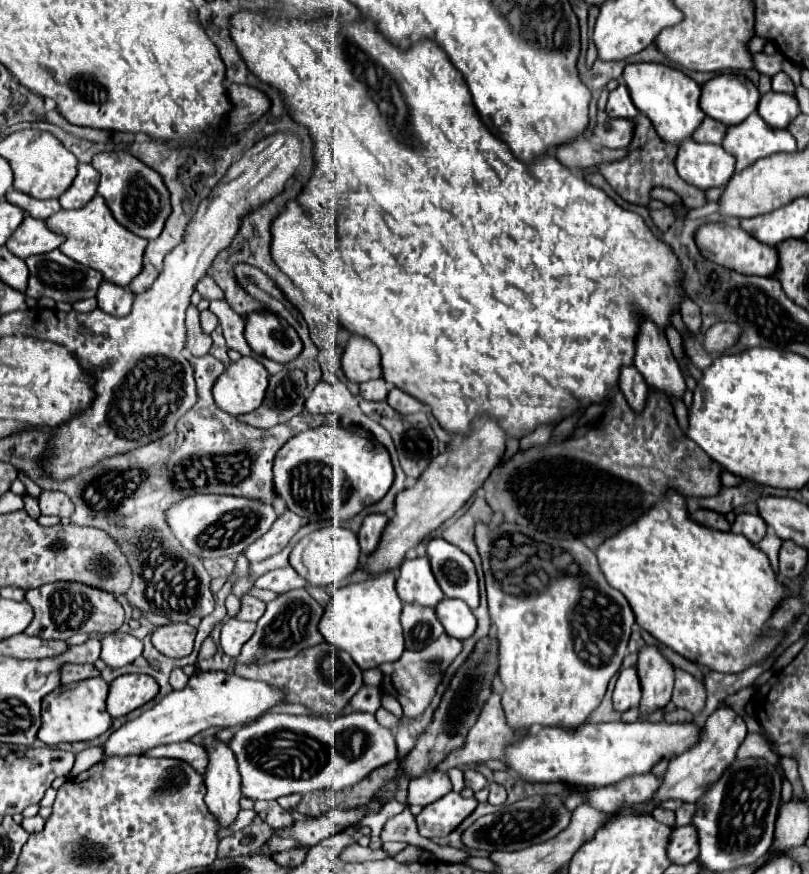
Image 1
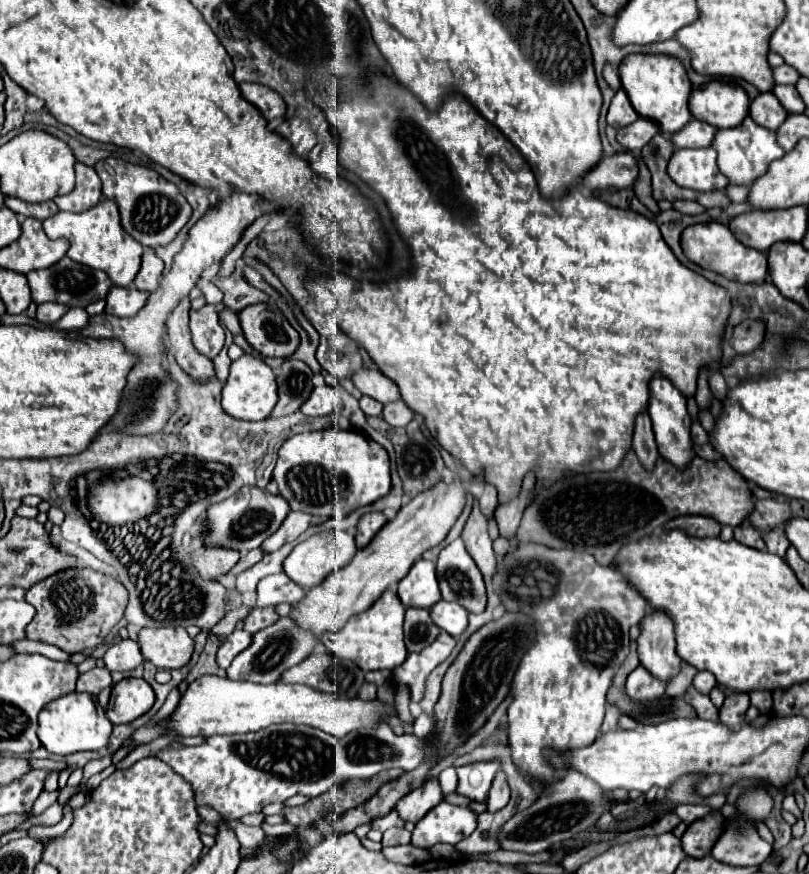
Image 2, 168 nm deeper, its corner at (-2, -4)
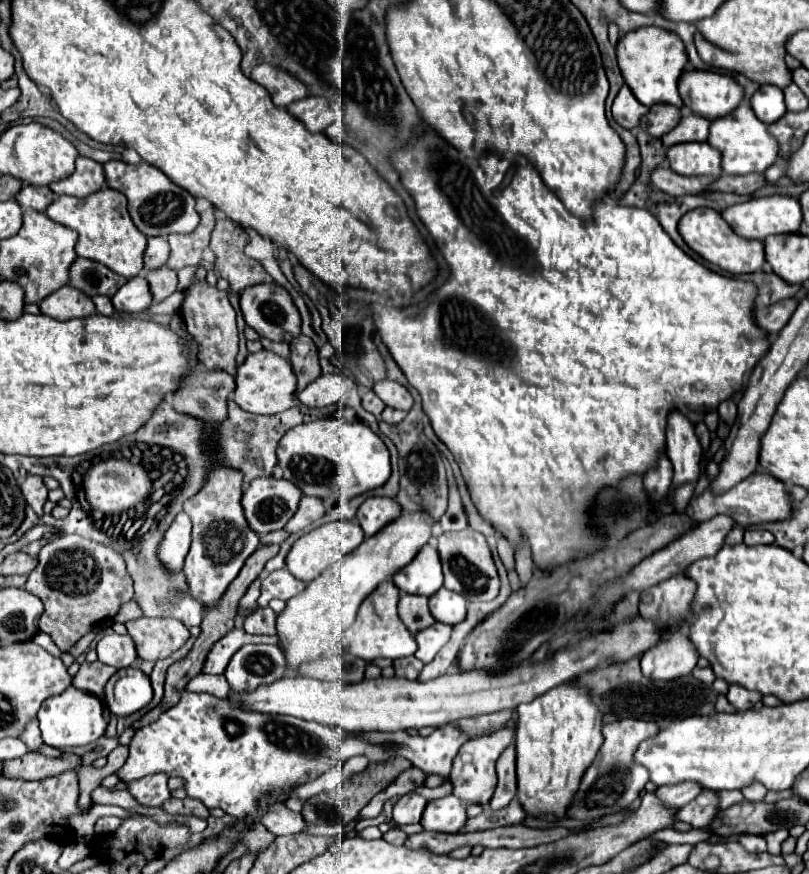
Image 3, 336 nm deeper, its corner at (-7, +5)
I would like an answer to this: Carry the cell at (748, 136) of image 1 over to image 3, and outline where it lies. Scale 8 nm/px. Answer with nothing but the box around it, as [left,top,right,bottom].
[706,103,778,175]

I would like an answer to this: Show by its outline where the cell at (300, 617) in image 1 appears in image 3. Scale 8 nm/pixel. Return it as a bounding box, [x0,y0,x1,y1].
[224,645,286,693]

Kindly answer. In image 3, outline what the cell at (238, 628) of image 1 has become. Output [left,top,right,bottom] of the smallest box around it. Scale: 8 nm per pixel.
[202,629,276,675]

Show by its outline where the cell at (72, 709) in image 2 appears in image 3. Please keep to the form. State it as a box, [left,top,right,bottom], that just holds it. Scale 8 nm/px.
[38,687,108,749]

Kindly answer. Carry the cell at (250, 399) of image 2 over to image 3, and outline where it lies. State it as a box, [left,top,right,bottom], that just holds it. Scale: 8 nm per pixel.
[234,349,296,415]

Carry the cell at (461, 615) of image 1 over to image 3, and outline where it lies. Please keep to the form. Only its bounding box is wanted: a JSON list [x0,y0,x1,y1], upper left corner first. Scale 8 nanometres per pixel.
[430,587,466,625]

